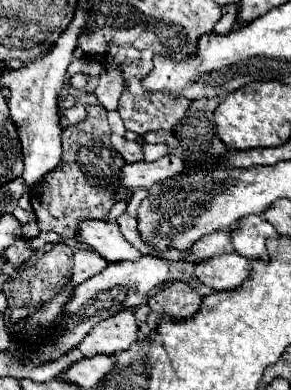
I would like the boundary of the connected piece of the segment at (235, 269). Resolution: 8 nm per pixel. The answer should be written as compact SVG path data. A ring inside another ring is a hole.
M238 253L218 255L196 265L196 277L200 283L212 287L214 291L232 291L242 281L240 277L250 275L250 261ZM238 279L238 281L236 281Z

